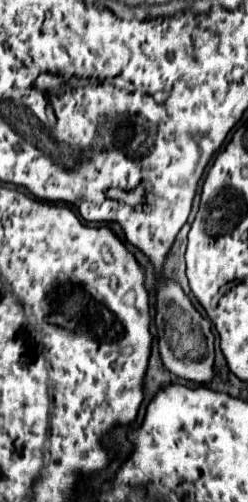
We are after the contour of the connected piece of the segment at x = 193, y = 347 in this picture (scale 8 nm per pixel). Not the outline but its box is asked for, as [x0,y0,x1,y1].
[157,281,215,385]

